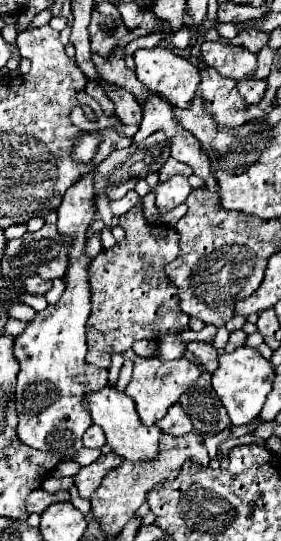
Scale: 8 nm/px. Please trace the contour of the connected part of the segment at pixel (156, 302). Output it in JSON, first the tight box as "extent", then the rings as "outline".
{"extent":[86,202,190,368],"outline":[[[142,202],[120,216],[118,226],[124,228],[126,238],[114,248],[102,250],[88,270],[92,312],[86,324],[86,362],[104,368],[110,366],[112,354],[132,348],[136,340],[156,340],[170,332],[182,332],[190,320],[178,306],[178,290],[170,286],[164,274],[164,266],[180,254],[178,232],[164,224],[148,224],[142,216]]]}

